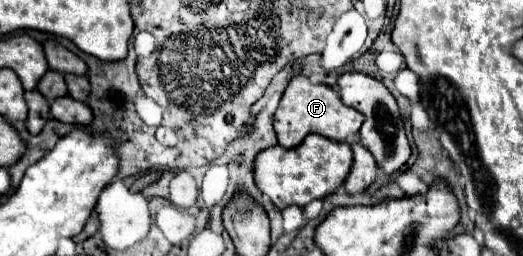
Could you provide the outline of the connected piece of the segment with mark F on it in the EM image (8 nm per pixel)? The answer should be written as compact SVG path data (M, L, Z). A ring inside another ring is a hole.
M307 76L291 78L273 120L279 146L283 148L297 146L307 134L319 134L335 142L345 142L359 132L361 124L363 124L363 114L345 106L337 90L325 84L311 84Z

